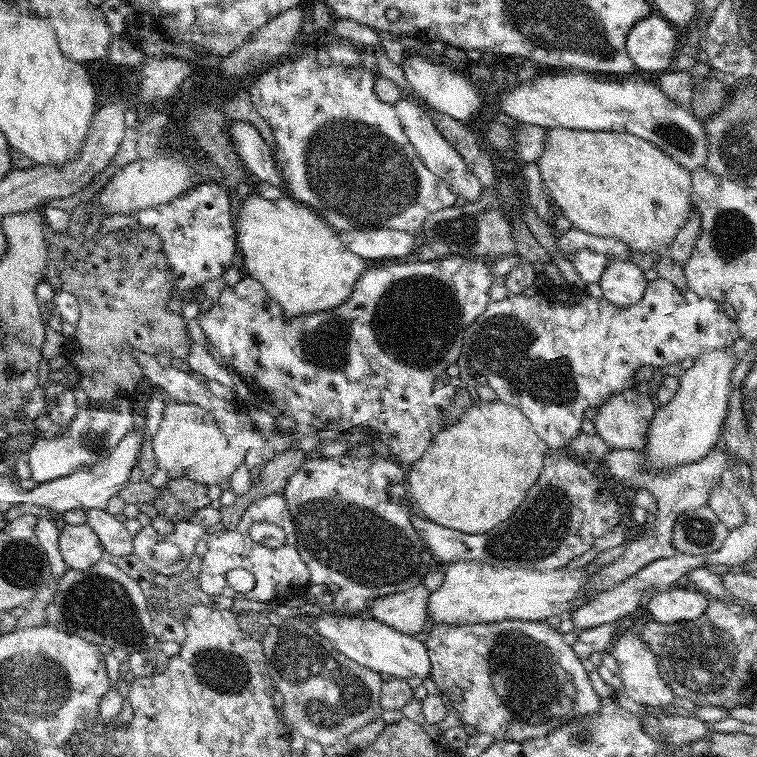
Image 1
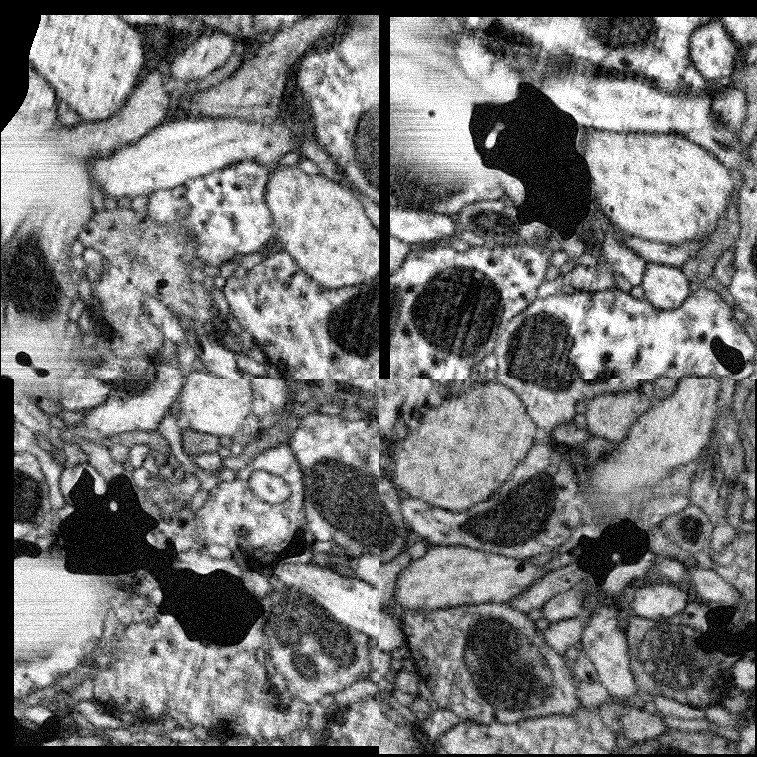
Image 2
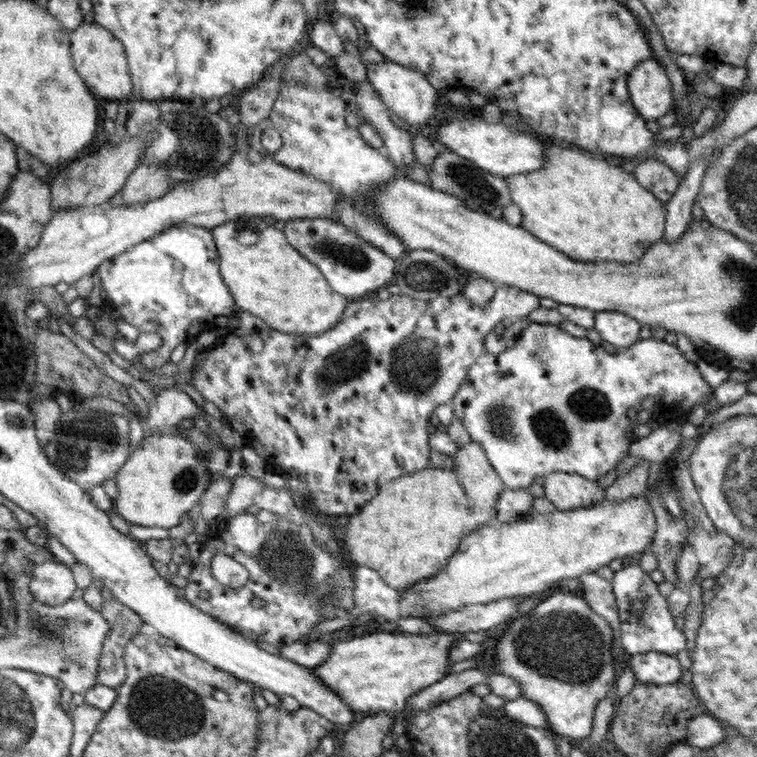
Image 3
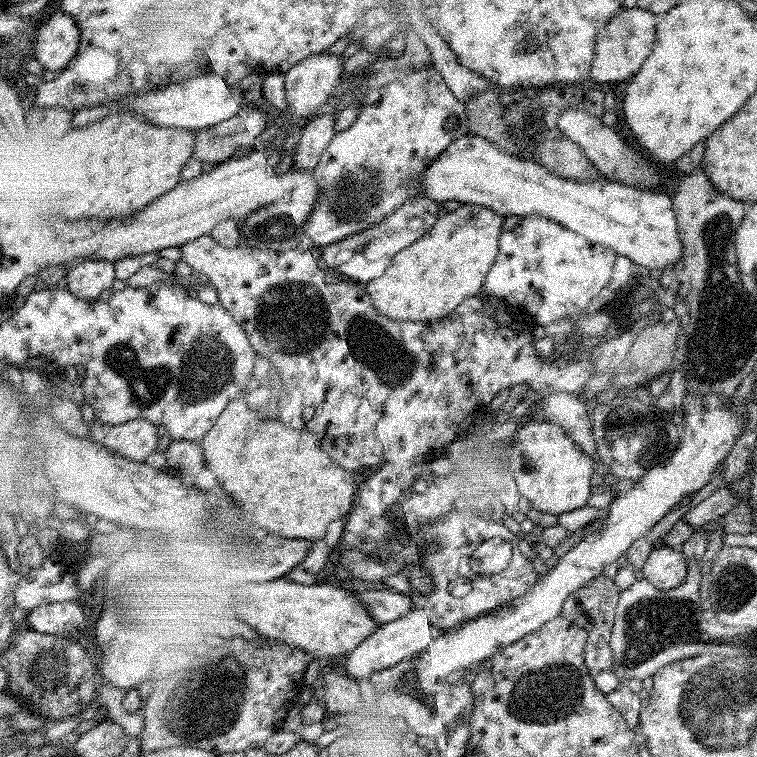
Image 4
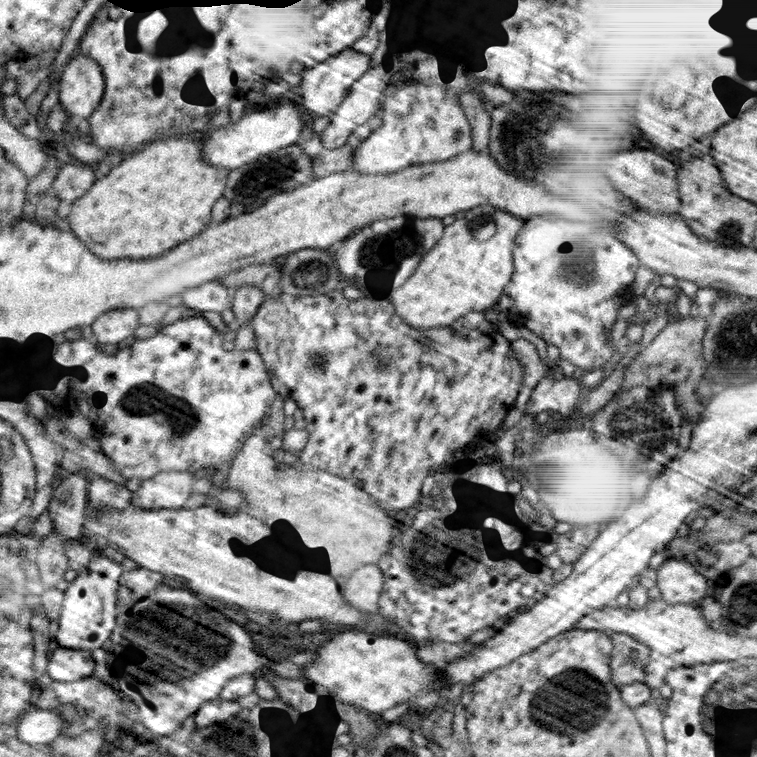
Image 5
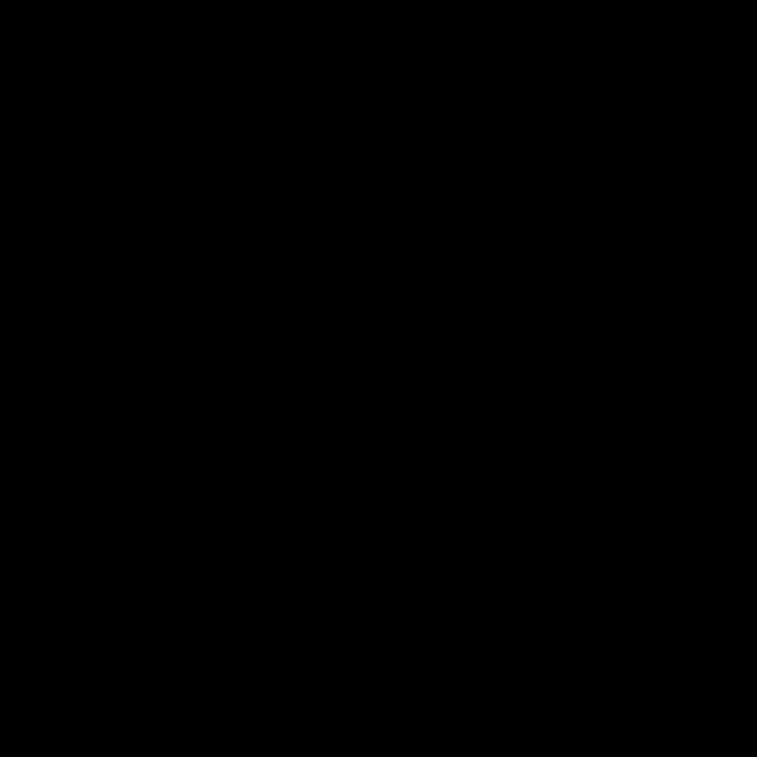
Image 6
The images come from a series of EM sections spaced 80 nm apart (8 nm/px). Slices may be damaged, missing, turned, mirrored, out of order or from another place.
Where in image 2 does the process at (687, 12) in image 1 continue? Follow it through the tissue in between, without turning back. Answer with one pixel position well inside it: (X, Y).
(748, 29)

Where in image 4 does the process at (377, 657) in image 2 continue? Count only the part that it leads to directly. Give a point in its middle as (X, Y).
(343, 697)

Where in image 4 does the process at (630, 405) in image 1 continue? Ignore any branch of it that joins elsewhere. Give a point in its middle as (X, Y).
(134, 440)

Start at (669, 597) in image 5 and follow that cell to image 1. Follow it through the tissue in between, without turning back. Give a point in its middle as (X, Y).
(80, 546)

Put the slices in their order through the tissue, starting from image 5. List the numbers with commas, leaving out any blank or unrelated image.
5, 3, 4, 2, 1

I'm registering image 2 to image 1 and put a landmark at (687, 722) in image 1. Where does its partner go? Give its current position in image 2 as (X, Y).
(656, 718)

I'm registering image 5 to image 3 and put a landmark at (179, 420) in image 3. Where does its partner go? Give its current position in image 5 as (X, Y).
(551, 415)

